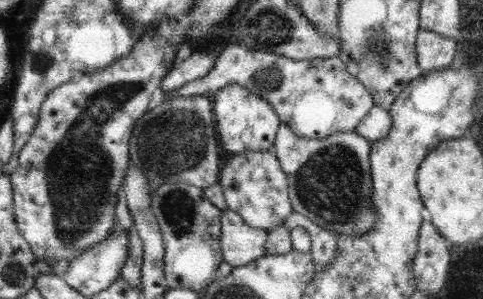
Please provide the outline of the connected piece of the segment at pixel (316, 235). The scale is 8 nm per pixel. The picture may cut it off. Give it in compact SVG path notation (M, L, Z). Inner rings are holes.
M292 211L291 215L285 219L285 226L289 230L302 226L309 233L310 251L315 271L321 271L327 263L331 263L335 253L337 253L337 234L313 223L309 217L305 217L297 211Z

